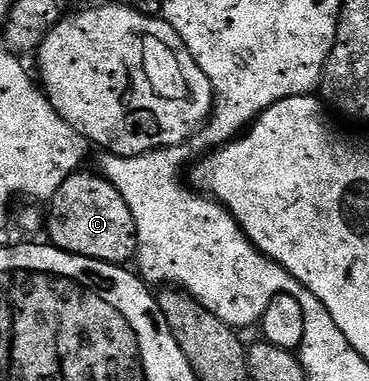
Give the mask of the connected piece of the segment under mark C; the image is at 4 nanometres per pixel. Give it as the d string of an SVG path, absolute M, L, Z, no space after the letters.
M80 170L73 173L53 194L45 208L45 235L54 247L74 256L100 260L106 264L126 265L139 251L137 226L125 198L102 174Z

